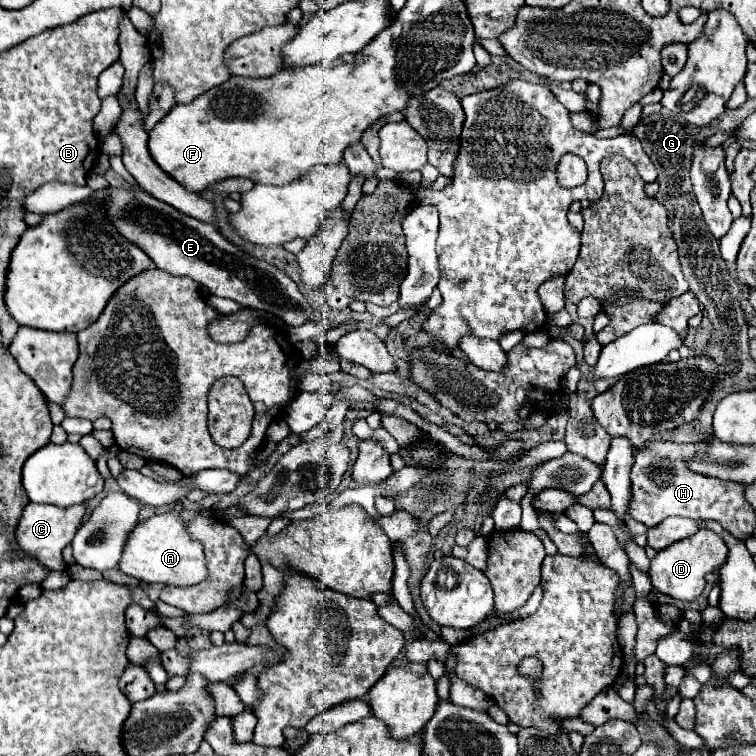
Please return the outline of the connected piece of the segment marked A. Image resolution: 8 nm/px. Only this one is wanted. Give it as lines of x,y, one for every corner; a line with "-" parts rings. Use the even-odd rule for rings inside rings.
178,510
156,514
156,516
148,518
146,522
140,522
130,532
130,538
126,542
124,556
122,556
118,568
128,576
138,578
140,582
158,582
158,584
164,584
164,586
180,586
180,588
200,584
200,582
204,582
208,578
208,568
206,568
206,560
204,560
204,544
200,546
198,540
192,540
192,536
188,536
186,522
182,520

